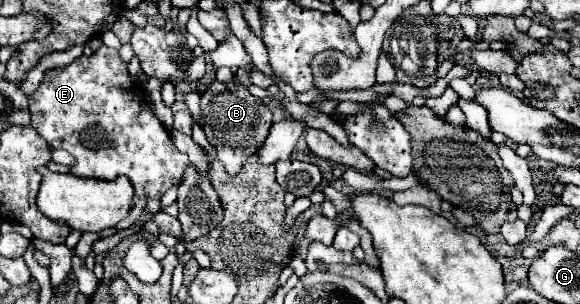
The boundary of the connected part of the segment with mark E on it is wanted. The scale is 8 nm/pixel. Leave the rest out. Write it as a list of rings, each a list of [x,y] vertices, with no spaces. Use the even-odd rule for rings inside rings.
[[[102,46],[90,58],[80,56],[68,66],[46,70],[44,80],[40,82],[38,90],[28,98],[28,102],[32,114],[30,126],[52,148],[62,148],[76,158],[76,164],[72,166],[72,174],[76,176],[114,180],[116,176],[124,174],[130,178],[138,196],[148,194],[148,198],[154,198],[154,196],[162,196],[184,174],[188,156],[182,154],[172,144],[168,130],[162,126],[162,122],[154,116],[154,112],[146,104],[144,90],[140,88],[140,84],[130,80],[126,64],[118,56],[118,50]]]

